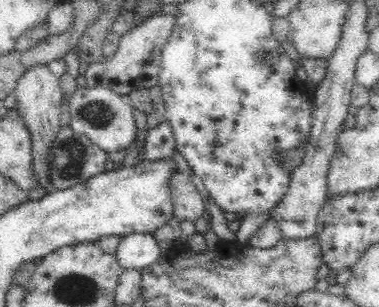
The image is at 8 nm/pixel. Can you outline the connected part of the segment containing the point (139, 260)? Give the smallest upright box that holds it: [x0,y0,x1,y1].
[114,233,160,272]

